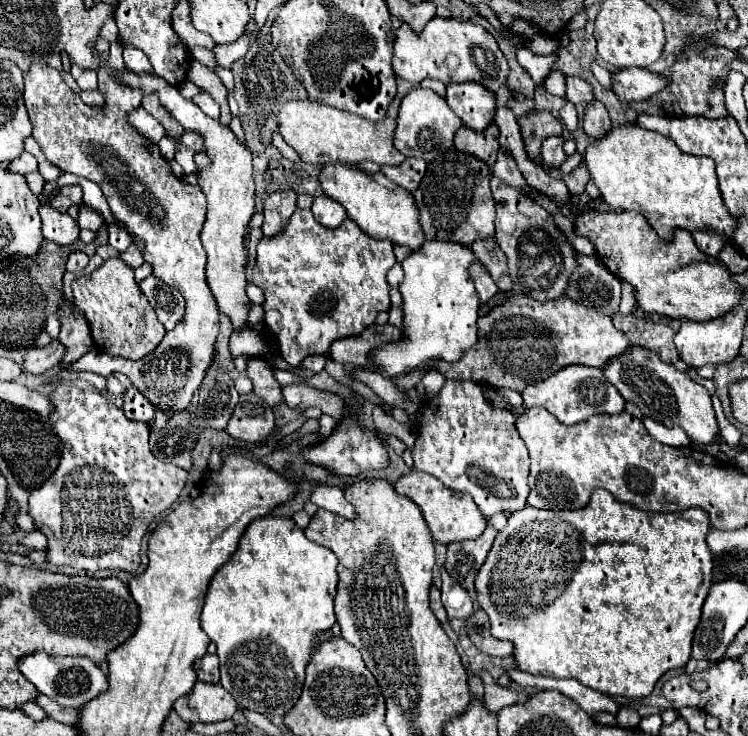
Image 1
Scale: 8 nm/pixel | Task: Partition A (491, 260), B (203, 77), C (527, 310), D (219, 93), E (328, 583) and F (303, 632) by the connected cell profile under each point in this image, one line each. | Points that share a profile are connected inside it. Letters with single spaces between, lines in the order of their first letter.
A
B D
C
E F

